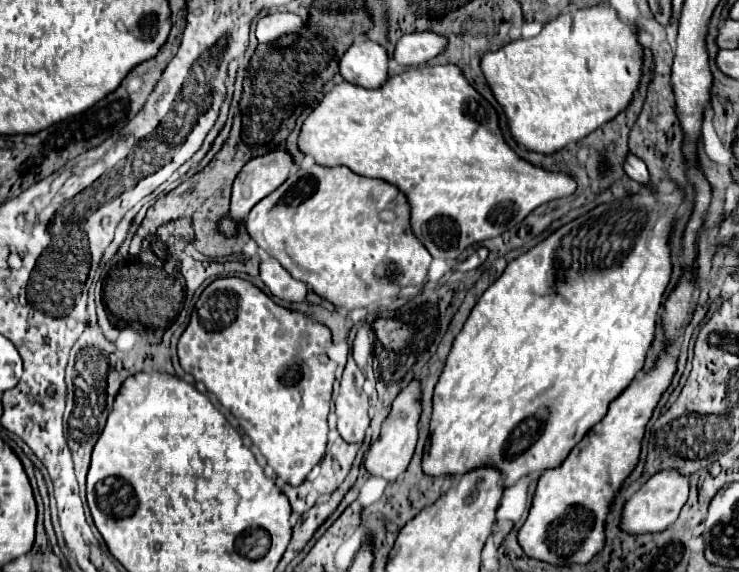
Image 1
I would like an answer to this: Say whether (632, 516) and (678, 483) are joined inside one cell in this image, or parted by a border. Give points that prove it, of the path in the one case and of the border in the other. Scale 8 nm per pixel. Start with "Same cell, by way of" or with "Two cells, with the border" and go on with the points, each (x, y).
Same cell, by way of (644, 516)

